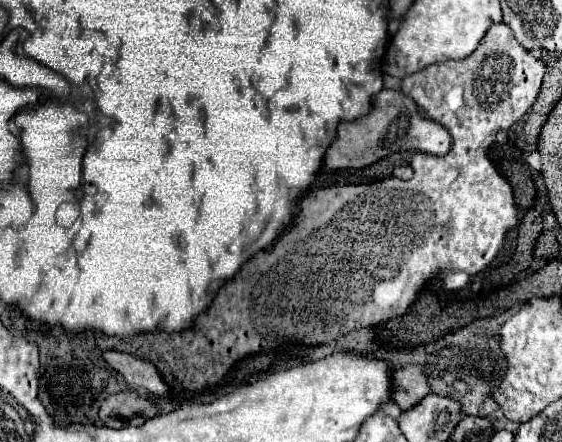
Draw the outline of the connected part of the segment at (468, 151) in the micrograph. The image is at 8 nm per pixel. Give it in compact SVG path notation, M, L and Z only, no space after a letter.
M498 22L498 24L492 24L486 32L486 36L480 40L478 48L464 60L454 60L454 62L440 62L440 64L434 64L434 66L428 66L424 70L418 70L410 76L404 76L402 78L402 94L404 96L410 96L420 108L422 112L426 114L426 118L432 118L434 122L442 124L450 136L452 136L452 148L446 156L432 156L432 154L424 154L424 152L416 152L412 158L410 158L410 166L414 170L414 176L410 180L398 180L398 178L386 178L386 180L380 180L380 182L372 182L372 184L346 184L346 186L326 186L326 188L318 188L318 190L312 190L308 192L302 202L300 202L300 212L294 220L294 224L290 226L290 230L282 232L270 250L260 250L256 252L254 256L250 256L250 260L244 264L244 268L240 268L240 272L232 278L232 280L226 280L226 284L218 290L218 296L212 300L212 304L208 306L206 312L198 314L194 318L194 324L190 330L184 330L184 332L142 332L134 338L118 338L118 336L106 336L98 330L94 330L94 342L100 350L118 350L118 352L130 352L130 354L138 354L142 360L154 364L160 372L160 376L164 378L166 384L170 386L176 386L180 384L182 388L186 390L202 390L202 388L208 388L208 386L214 386L222 380L222 376L230 370L230 366L248 356L248 354L254 354L254 352L260 352L260 350L268 350L268 348L278 348L282 346L284 342L286 344L304 344L304 346L318 346L318 344L328 344L332 340L336 340L338 336L344 336L346 332L350 330L358 330L358 328L368 328L368 326L376 326L376 324L382 324L382 322L388 322L392 318L398 318L402 314L406 314L406 310L414 304L414 298L418 296L418 292L422 290L422 286L436 274L436 272L442 272L442 270L452 270L452 268L460 268L464 272L468 272L470 276L478 274L480 270L484 270L492 260L494 256L500 252L502 244L504 244L504 236L506 232L518 222L518 210L516 210L516 204L514 204L514 194L512 194L512 186L508 184L508 180L504 176L498 174L498 170L494 168L494 164L490 162L488 158L488 148L490 144L494 142L494 134L500 132L500 130L508 130L514 122L518 122L526 110L534 104L536 96L538 96L538 90L542 86L542 78L546 74L546 64L534 56L530 56L530 52L518 44L518 40L514 38L512 30L504 24L504 22Z

